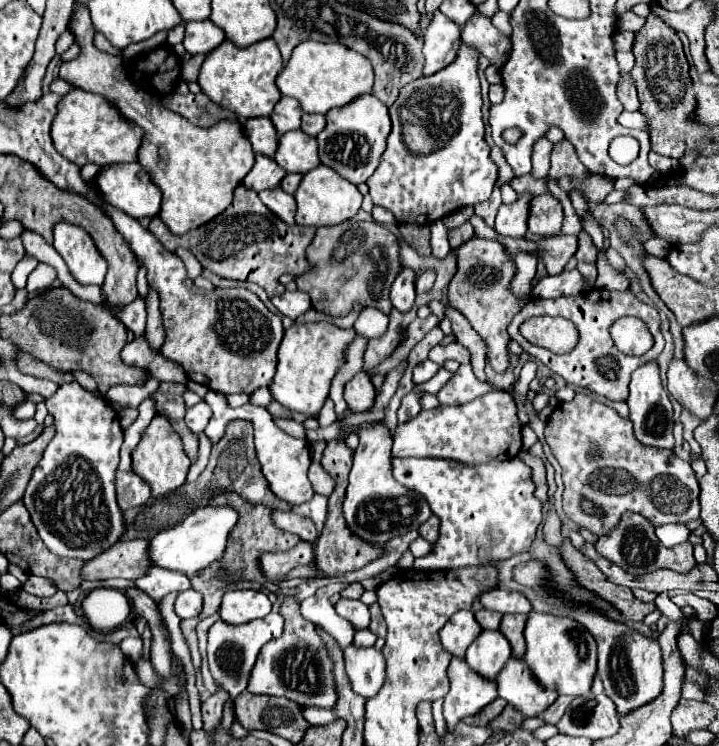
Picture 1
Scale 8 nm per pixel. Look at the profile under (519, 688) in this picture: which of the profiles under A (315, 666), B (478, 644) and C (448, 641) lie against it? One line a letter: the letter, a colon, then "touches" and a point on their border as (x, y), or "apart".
A: apart
B: touches (502, 668)
C: apart

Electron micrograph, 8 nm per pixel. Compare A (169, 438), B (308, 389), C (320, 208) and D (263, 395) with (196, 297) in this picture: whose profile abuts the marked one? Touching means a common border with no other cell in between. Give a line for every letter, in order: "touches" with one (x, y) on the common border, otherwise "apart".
A: apart
B: touches (276, 358)
C: apart
D: touches (259, 387)

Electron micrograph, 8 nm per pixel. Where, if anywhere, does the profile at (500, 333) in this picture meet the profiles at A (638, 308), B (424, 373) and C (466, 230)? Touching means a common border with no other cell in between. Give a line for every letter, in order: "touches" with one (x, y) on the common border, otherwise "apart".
A: touches (511, 321)
B: apart
C: touches (462, 242)

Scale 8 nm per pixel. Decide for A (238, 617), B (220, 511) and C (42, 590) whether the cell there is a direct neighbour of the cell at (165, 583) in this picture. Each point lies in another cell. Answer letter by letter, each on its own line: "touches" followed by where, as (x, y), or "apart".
A: apart
B: touches (172, 569)
C: apart

